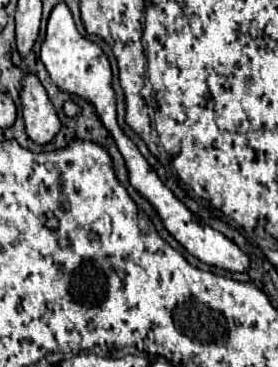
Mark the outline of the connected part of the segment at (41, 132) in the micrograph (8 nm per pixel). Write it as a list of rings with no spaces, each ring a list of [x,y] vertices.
[[[25,73],[21,81],[21,109],[27,135],[39,143],[49,143],[61,129],[57,111],[47,97],[39,77],[35,73]]]

